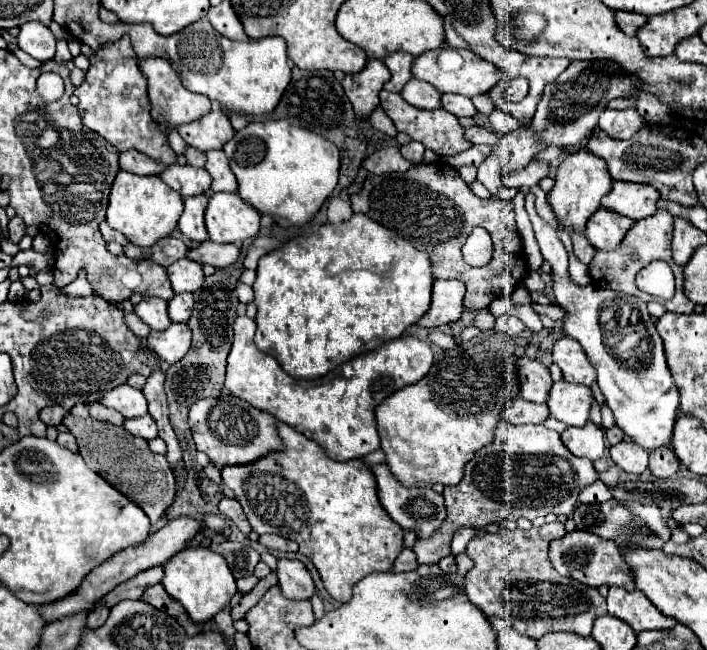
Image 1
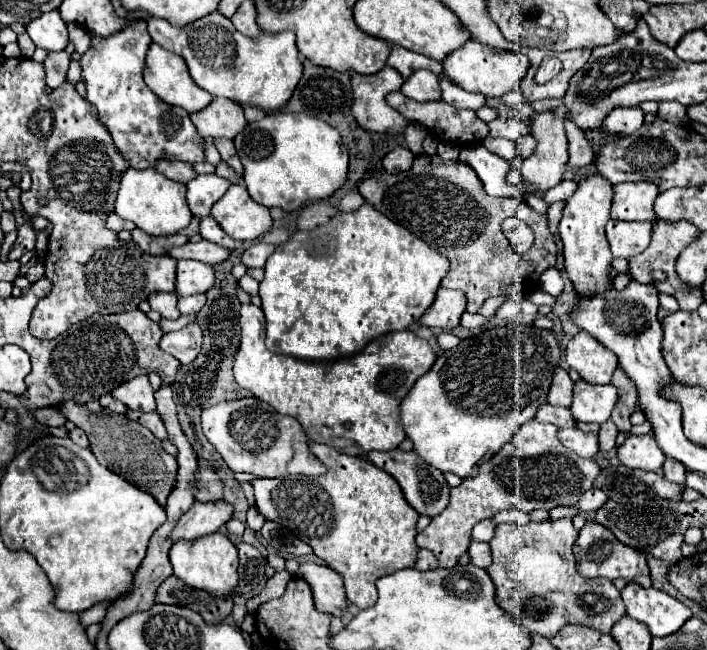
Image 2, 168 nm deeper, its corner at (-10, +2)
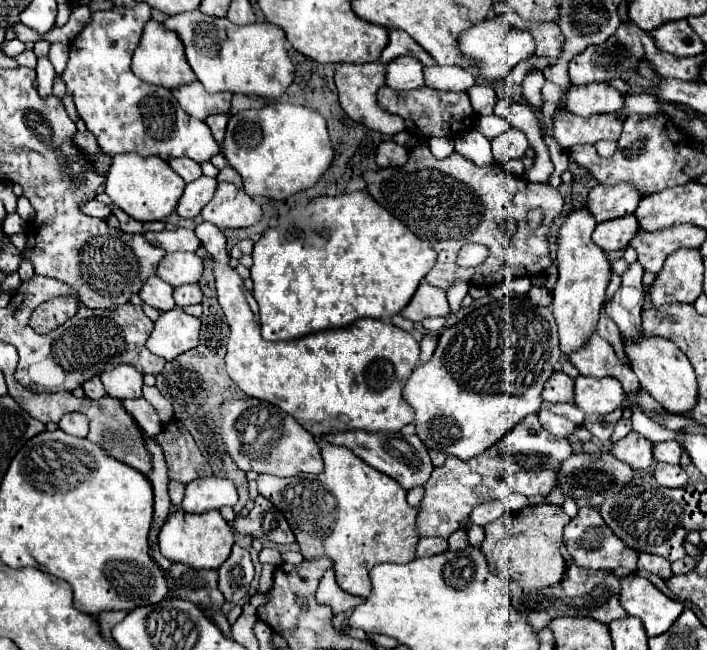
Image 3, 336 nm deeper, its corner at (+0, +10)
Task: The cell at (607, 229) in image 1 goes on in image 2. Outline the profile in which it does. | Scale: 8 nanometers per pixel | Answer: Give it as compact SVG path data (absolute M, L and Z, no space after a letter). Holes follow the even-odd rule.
M609 220L605 226L613 256L633 258L651 242L653 222L619 222Z

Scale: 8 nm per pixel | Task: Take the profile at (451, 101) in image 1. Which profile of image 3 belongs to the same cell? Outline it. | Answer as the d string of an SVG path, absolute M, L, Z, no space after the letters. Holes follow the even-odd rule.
M429 66L423 70L425 86L433 90L451 90L451 92L467 92L475 84L475 76L459 66Z

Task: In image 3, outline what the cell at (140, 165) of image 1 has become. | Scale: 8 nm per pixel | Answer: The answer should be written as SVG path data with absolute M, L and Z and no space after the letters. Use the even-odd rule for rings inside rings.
M171 158L169 160L169 166L185 180L185 182L191 182L191 180L197 180L201 176L201 166L197 162L193 162L191 158Z

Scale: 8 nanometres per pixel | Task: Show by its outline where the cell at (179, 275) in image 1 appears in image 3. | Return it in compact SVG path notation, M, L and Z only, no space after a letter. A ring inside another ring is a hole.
M193 252L165 254L157 268L157 276L169 282L173 288L189 282L199 282L203 274L203 260Z

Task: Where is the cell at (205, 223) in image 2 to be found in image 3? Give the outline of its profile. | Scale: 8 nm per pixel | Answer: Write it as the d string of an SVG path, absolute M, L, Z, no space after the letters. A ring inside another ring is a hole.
M201 222L197 224L195 234L215 262L213 268L215 268L217 296L231 328L231 336L227 342L227 356L225 356L227 374L247 396L271 402L279 406L283 412L289 412L315 438L323 438L327 434L347 432L347 430L399 432L405 424L413 422L413 410L405 406L401 388L405 386L409 374L417 366L421 350L409 332L393 326L391 322L365 318L365 320L357 320L357 324L351 324L349 328L325 330L321 334L317 332L289 342L267 342L261 338L259 320L255 320L255 314L247 304L247 298L243 292L243 280L229 266L229 254L225 250L227 242L223 232L209 222Z

